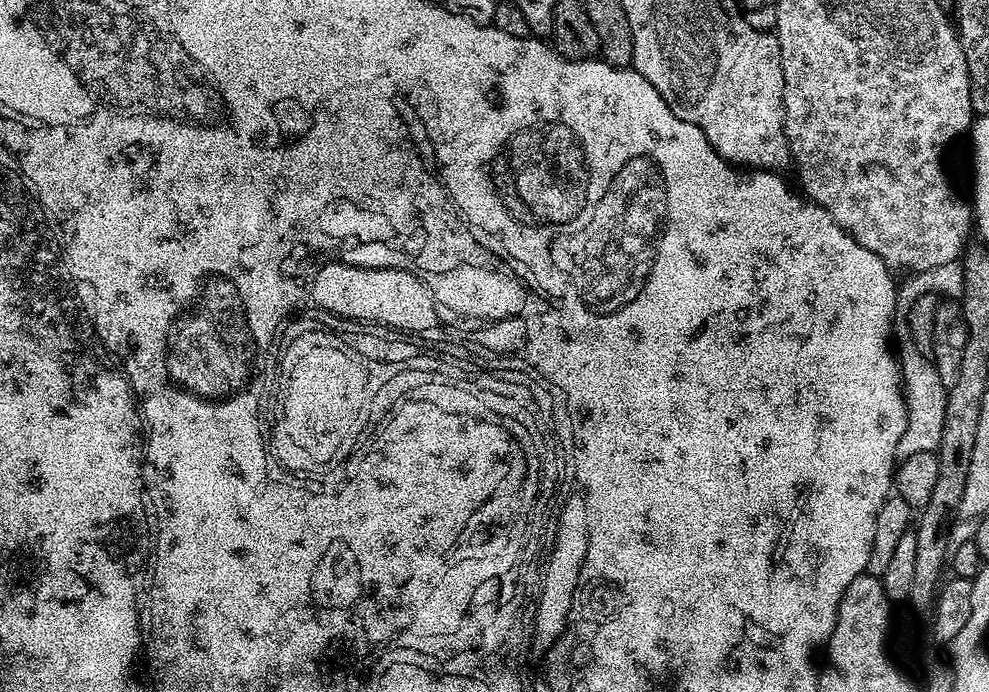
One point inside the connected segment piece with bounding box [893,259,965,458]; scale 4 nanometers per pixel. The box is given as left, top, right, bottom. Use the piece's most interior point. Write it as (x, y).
(925, 394)

